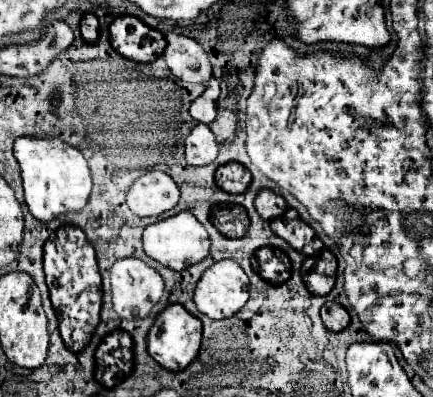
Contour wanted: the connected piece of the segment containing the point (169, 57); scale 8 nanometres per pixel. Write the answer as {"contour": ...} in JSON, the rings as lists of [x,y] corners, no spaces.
{"contour":[[[167,32],[165,40],[167,48],[163,50],[163,58],[171,74],[185,82],[207,84],[211,78],[211,64],[201,44],[175,32]]]}

